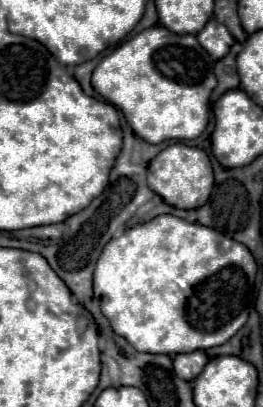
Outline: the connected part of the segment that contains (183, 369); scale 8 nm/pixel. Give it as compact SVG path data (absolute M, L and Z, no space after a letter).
M196 351L196 353L184 353L184 355L174 355L174 373L180 379L192 381L200 375L200 371L204 369L204 365L208 363L208 357L204 351Z

